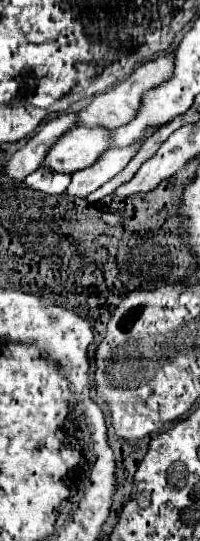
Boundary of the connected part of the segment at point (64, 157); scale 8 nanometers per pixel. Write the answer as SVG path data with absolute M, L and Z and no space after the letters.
M82 126L68 130L50 146L42 168L60 174L74 174L88 168L104 152L104 134L108 130L86 130Z

